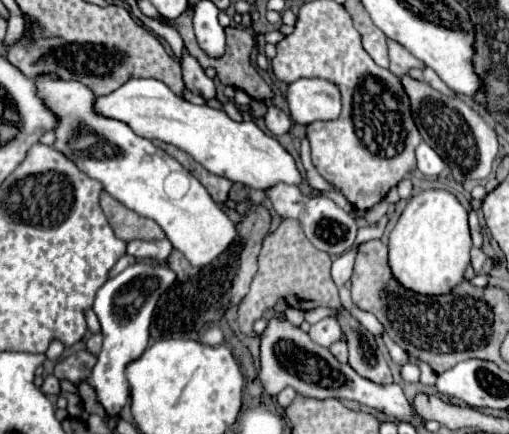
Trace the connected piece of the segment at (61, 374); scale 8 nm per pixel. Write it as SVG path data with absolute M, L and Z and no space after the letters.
M81 350L81 352L77 352L73 356L67 356L61 362L57 362L53 374L61 380L69 380L73 384L79 384L81 380L89 378L91 368L95 366L95 362L97 360L95 360L93 354L89 354L87 350Z

